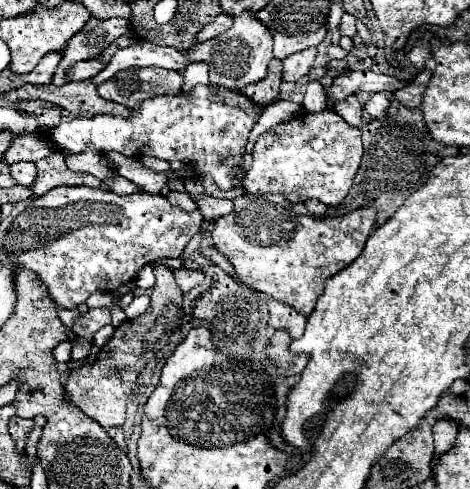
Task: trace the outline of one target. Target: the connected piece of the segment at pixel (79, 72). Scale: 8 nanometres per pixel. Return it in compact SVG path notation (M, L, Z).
M110 44L104 50L104 54L100 54L98 58L82 60L82 62L74 64L72 68L68 68L68 80L90 80L92 76L96 76L108 64L108 60L112 58L112 52L116 52L116 50L118 50L118 46Z

